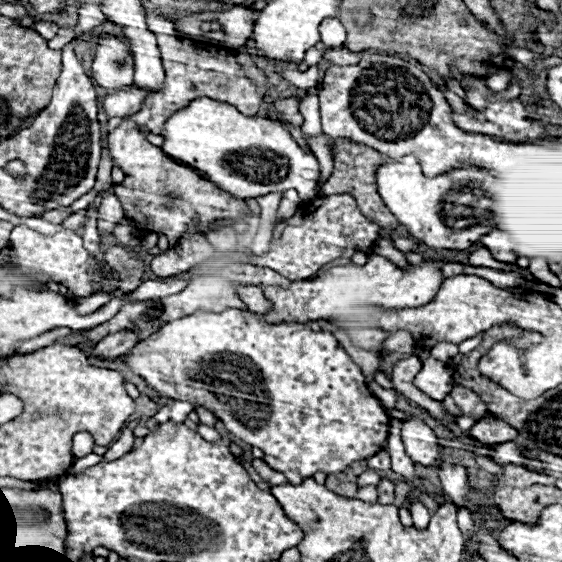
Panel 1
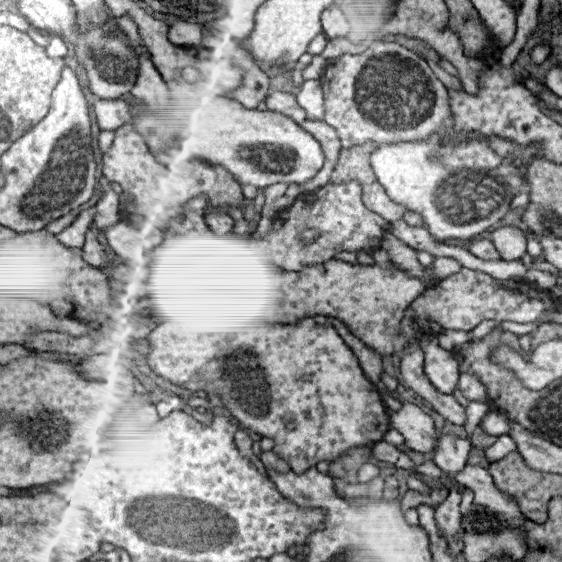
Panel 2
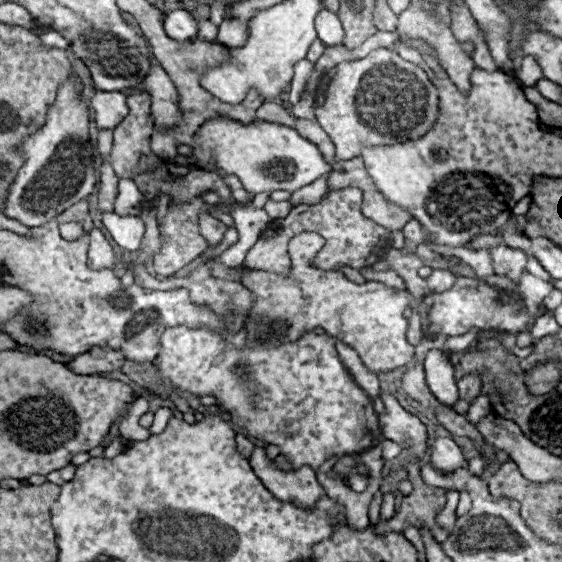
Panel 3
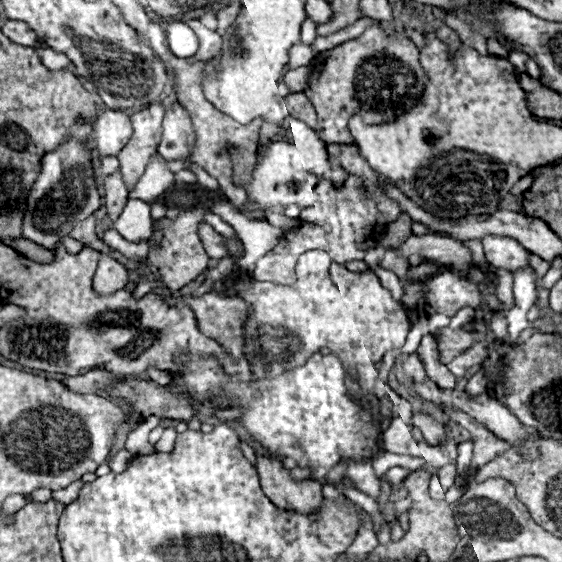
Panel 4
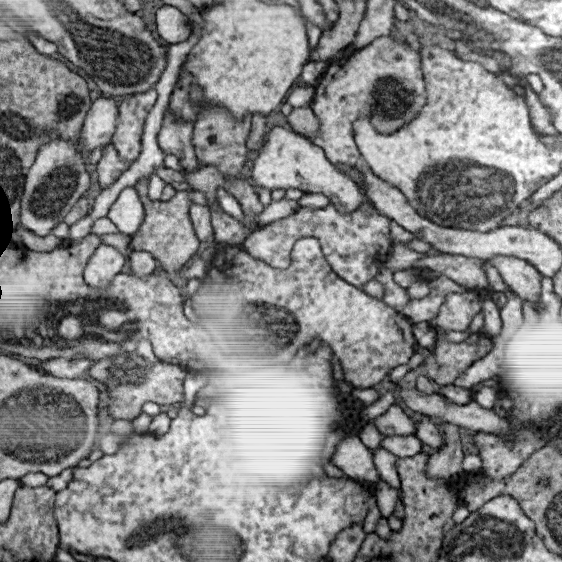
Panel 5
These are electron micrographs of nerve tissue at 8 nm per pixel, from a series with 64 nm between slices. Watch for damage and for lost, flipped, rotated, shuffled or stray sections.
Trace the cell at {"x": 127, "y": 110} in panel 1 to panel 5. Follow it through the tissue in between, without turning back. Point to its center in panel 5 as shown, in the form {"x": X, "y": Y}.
{"x": 100, "y": 125}

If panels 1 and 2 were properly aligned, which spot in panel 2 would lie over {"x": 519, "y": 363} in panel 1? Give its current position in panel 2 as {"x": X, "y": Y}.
{"x": 522, "y": 354}

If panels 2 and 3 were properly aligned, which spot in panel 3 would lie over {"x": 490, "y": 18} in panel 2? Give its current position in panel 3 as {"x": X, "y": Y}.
{"x": 487, "y": 27}

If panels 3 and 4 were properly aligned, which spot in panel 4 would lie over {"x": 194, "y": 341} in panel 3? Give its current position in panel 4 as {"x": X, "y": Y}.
{"x": 201, "y": 357}

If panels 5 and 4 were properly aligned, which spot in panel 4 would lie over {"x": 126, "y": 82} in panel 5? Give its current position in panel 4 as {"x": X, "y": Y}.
{"x": 133, "y": 98}

